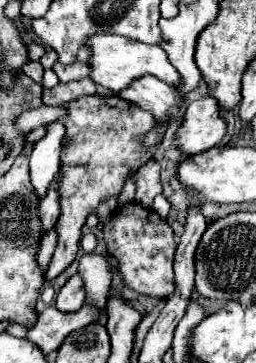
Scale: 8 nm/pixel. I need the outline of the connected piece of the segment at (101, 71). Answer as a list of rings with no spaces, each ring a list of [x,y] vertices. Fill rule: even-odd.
[[[93,35],[91,39],[87,39],[87,47],[91,51],[91,57],[87,61],[87,65],[91,67],[91,73],[89,73],[91,81],[101,87],[111,89],[113,93],[119,93],[133,79],[143,77],[143,75],[155,75],[155,77],[163,79],[165,83],[169,83],[171,87],[179,83],[179,73],[169,63],[165,51],[159,45],[139,43],[139,41],[121,37],[121,35]]]

